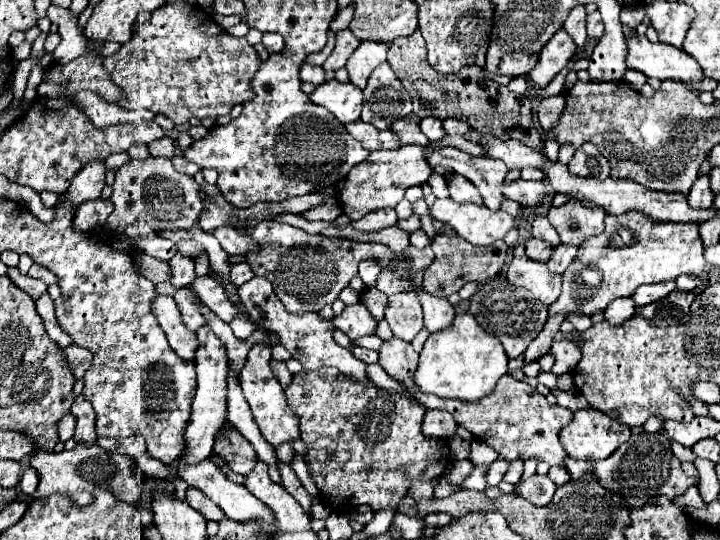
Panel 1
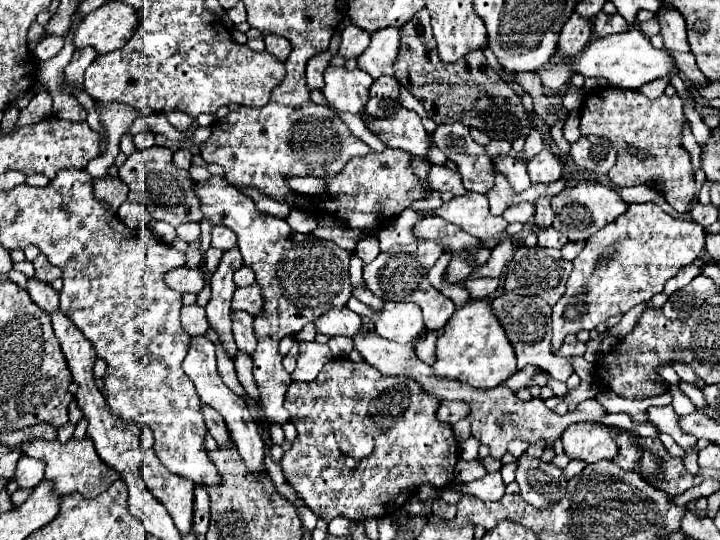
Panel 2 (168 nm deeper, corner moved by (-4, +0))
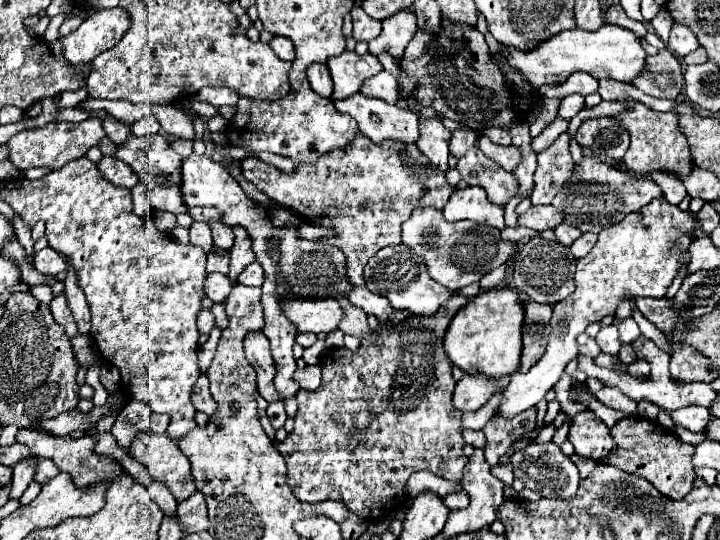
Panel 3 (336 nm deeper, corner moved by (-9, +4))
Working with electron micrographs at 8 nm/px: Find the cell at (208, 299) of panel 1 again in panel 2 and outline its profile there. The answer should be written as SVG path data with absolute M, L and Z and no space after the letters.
M235 310L231 312L231 320L233 320L233 336L237 342L237 348L253 354L253 348L255 348L253 316L247 314L245 310Z

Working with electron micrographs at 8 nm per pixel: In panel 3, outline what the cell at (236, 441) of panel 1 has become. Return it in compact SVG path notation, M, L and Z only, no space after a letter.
M200 374L200 378L196 380L194 388L192 388L192 404L198 412L204 412L208 416L212 416L218 408L216 408L216 402L214 398L210 396L210 390L208 390L208 378L204 374Z

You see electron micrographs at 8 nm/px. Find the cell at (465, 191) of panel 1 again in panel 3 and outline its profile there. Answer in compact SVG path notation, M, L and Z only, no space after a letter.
M420 118L420 138L418 138L418 148L424 152L434 168L440 172L448 170L448 144L452 132L442 124L440 118Z

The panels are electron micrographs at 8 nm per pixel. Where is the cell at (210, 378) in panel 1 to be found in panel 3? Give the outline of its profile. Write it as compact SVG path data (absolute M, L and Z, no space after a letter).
M234 226L232 228L234 234L236 234L236 240L234 240L234 246L230 250L230 280L234 280L236 284L236 278L238 274L250 264L254 262L254 252L252 252L252 238L248 236L248 232L242 228L242 226Z

